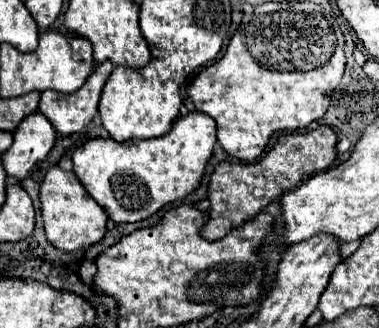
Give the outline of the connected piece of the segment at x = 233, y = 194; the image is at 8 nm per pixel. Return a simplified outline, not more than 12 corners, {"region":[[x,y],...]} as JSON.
{"region":[[322,125],[286,133],[254,163],[222,161],[208,223],[222,239],[336,159]]}

